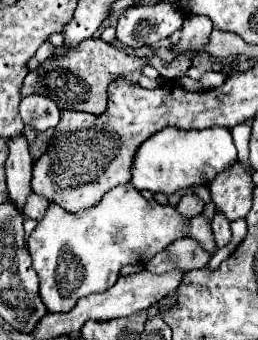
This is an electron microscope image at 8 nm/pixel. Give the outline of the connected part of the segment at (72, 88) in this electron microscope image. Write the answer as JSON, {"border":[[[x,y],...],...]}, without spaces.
{"border":[[[86,39],[78,47],[70,49],[64,57],[46,59],[36,71],[32,71],[32,75],[40,75],[40,83],[42,83],[42,85],[34,87],[32,93],[50,97],[58,105],[58,109],[72,109],[72,111],[86,111],[86,113],[100,115],[108,109],[106,91],[108,91],[108,85],[112,79],[124,77],[132,71],[140,71],[146,65],[152,65],[163,77],[174,79],[184,77],[186,73],[180,75],[180,63],[182,63],[182,56],[181,60],[178,60],[178,64],[168,64],[164,63],[164,59],[160,59],[160,57],[154,57],[154,59],[132,57],[126,51],[104,43],[102,39]]]}

